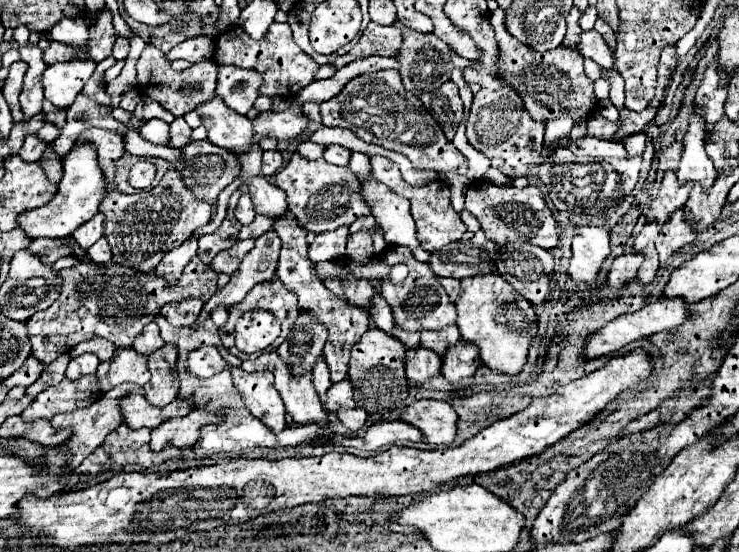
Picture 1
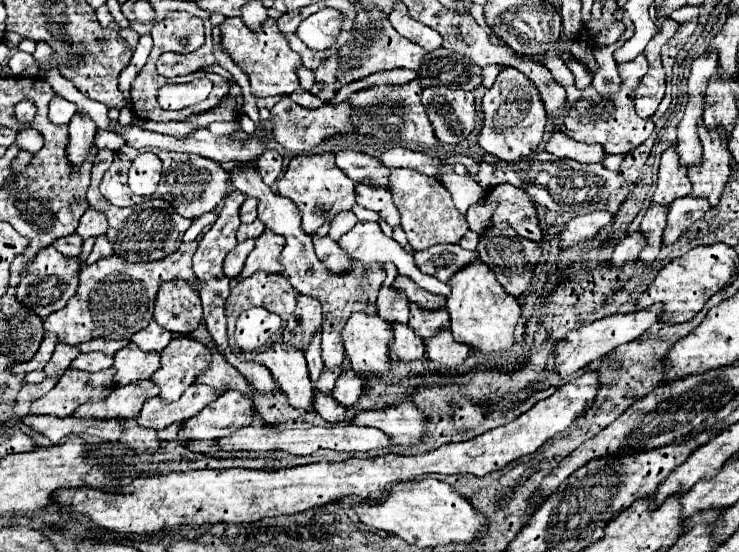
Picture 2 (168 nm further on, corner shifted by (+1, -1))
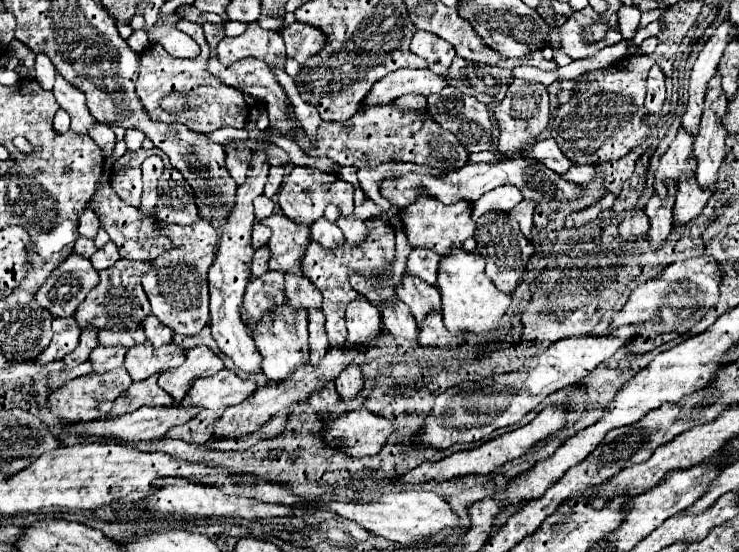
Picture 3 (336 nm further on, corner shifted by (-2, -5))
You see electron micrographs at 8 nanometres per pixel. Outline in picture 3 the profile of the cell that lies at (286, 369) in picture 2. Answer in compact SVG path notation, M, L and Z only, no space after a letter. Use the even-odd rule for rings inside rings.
M289 303L279 307L279 311L275 311L275 315L263 315L263 319L259 319L259 323L253 331L253 339L257 343L257 351L263 357L261 371L265 373L267 379L283 381L297 367L297 363L303 363L305 359L309 359L307 323L309 323L307 309L297 307L295 311L291 311Z

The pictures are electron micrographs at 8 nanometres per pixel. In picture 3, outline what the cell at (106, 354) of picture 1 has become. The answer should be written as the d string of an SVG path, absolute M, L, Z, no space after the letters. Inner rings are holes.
M139 325L137 331L99 331L99 345L125 345L133 347L145 341L143 327Z

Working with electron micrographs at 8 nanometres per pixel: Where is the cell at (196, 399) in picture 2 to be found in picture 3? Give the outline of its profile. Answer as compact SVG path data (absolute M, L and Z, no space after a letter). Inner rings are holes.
M223 369L211 377L197 379L193 389L179 403L181 407L201 407L201 409L225 409L237 405L251 397L257 389L253 379L241 379L235 371Z

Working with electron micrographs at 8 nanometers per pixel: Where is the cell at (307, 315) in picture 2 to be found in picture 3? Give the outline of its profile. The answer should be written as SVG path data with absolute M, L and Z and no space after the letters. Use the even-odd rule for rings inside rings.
M285 273L285 295L291 307L321 307L319 289L303 273Z

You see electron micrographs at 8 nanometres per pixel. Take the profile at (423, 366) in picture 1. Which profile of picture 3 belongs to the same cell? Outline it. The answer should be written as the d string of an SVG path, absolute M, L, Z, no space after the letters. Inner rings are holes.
M401 301L395 303L395 307L381 307L381 319L383 319L385 331L395 337L417 339L417 335L419 335L415 317L411 315L409 307L403 305Z

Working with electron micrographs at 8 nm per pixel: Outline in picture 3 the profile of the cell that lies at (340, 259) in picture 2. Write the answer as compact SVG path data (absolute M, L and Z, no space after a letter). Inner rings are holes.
M325 217L317 219L311 225L311 237L313 237L313 241L317 241L319 245L323 245L327 249L333 249L333 247L337 247L337 245L341 245L345 241L345 237L339 231L339 227L335 223L327 221Z

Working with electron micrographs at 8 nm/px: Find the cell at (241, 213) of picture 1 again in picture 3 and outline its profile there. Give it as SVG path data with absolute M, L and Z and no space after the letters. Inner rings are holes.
M265 195L257 197L255 199L255 215L257 215L257 219L265 219L267 215L271 215L273 207L275 205L273 205L273 201L269 197L265 197Z

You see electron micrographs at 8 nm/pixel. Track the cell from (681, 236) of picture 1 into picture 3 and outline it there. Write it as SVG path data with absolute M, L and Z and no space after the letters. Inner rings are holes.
M693 175L679 179L677 183L677 201L675 201L675 223L689 223L695 219L711 197L711 189L701 189Z

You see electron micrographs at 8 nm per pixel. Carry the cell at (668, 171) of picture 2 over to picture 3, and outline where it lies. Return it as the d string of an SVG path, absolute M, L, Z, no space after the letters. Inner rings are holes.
M679 129L677 137L669 145L669 149L661 155L659 167L655 171L655 189L657 189L659 197L667 195L667 189L663 187L667 179L677 181L683 175L693 175L695 173L693 141L695 141L695 135L687 135L687 131Z

